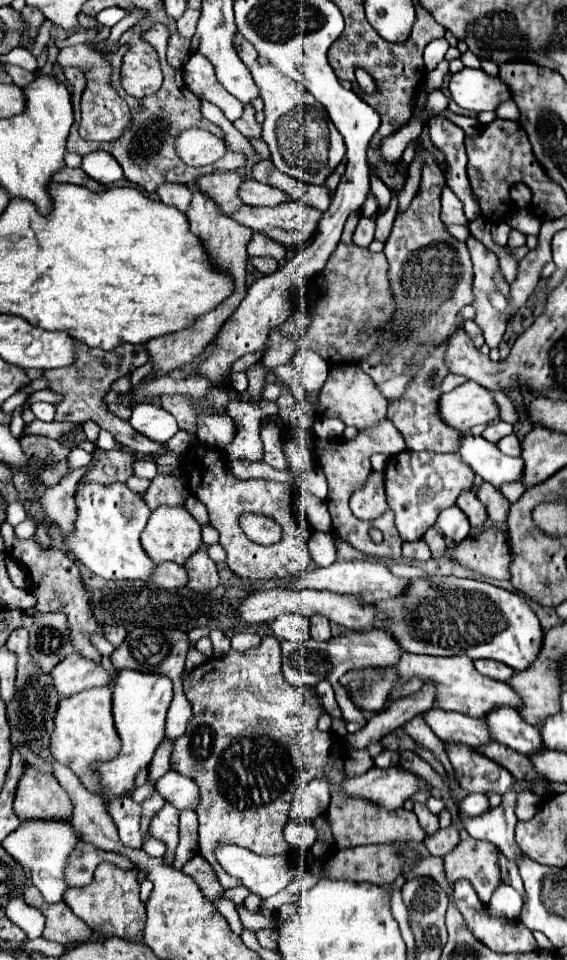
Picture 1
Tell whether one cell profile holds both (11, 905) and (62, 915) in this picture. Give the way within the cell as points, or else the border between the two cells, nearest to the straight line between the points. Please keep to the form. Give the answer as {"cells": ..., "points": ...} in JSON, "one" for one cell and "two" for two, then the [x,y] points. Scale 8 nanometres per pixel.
{"cells":"two","points":[[20,891],[26,904],[38,908],[45,916],[43,937]]}

